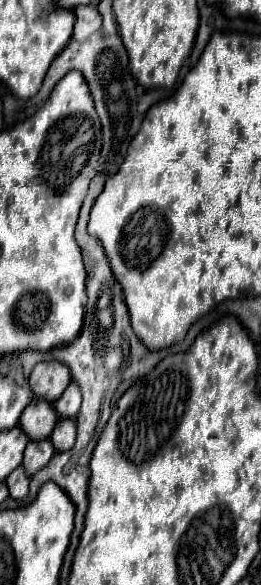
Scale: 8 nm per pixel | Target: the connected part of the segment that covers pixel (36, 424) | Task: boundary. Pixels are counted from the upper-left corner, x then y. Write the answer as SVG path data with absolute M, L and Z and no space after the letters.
M33 397L19 419L21 429L29 435L31 441L49 437L51 429L55 429L55 423L57 423L55 407L49 401L43 401L43 397Z

